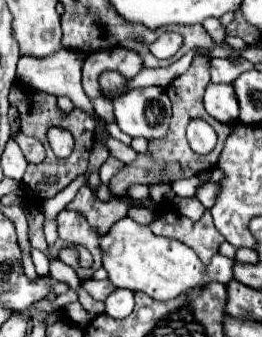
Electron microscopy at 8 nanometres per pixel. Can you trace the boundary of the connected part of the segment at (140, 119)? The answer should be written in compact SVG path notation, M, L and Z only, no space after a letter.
M138 88L130 90L120 98L114 98L114 118L122 132L130 134L132 138L162 138L168 132L172 108L166 92L162 88Z

